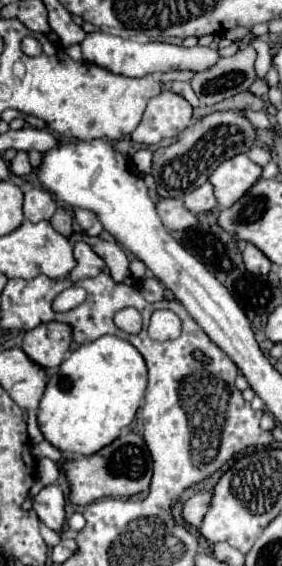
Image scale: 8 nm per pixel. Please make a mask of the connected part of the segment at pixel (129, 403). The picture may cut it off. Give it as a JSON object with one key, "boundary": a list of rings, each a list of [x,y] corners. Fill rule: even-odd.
{"boundary":[[[104,335],[94,343],[80,345],[76,351],[72,351],[72,355],[66,361],[62,361],[58,373],[50,377],[38,409],[40,431],[44,433],[44,439],[50,441],[62,453],[74,453],[74,455],[98,453],[100,449],[104,449],[104,445],[110,445],[126,425],[132,423],[144,397],[144,389],[146,389],[146,363],[140,351],[116,335]]]}

